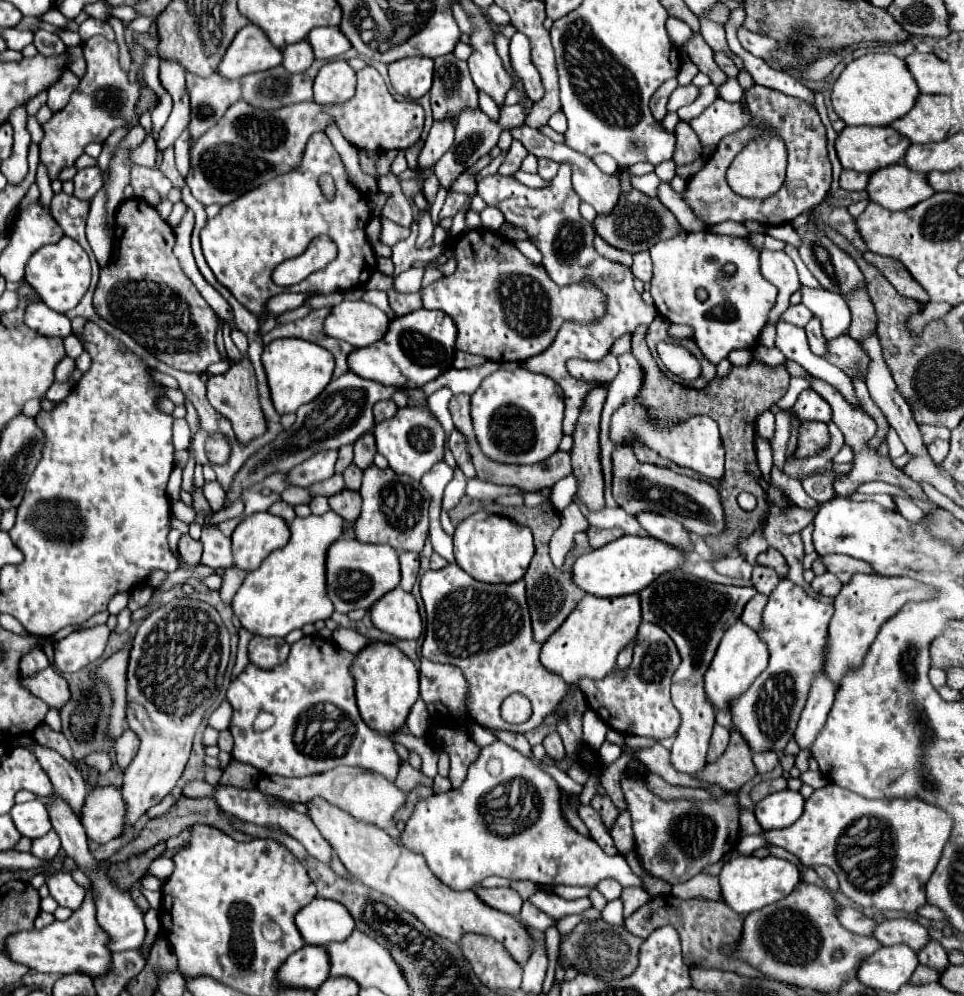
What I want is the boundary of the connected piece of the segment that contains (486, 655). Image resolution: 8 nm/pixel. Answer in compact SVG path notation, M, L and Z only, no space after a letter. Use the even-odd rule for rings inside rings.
M450 563L440 571L426 571L422 575L420 597L426 609L426 635L420 655L462 671L468 683L466 709L478 723L492 729L526 733L536 729L564 699L564 681L540 667L538 653L542 645L532 639L524 579L498 585L480 583L456 563ZM512 693L526 695L534 707L532 717L522 725L506 723L500 717L500 705Z

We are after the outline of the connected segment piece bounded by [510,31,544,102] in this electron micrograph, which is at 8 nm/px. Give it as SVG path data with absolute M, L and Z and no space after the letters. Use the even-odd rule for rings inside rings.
M518 31L510 39L510 67L516 73L516 77L522 79L529 98L533 102L541 100L544 96L544 88L541 77L531 62L529 40ZM537 78L539 78L539 86L537 86Z

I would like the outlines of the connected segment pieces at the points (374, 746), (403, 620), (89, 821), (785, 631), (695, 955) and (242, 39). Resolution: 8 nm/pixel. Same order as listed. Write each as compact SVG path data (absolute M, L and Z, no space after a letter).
M318 635L296 641L288 659L270 671L248 663L246 669L228 687L228 701L232 705L230 733L234 737L232 757L240 763L256 767L266 775L304 777L330 771L338 765L350 765L380 773L390 783L394 783L400 769L400 759L390 737L380 737L366 723L362 723L354 701L354 679L350 673L352 663L354 653L340 649L332 639L322 639Z
M394 587L372 605L370 619L374 627L398 639L418 639L422 633L418 603L412 593L400 587Z
M102 787L92 789L80 811L86 837L94 843L108 843L122 835L124 829L124 799L120 789Z
M780 579L778 587L770 593L770 601L764 609L766 629L760 631L770 649L770 663L748 691L732 699L728 707L734 727L746 739L752 753L772 749L782 753L792 739L800 711L804 709L804 699L808 697L808 683L812 683L812 675L820 671L820 651L828 635L830 619L832 605L806 595L800 585L788 579Z
M660 895L650 899L646 905L642 905L636 913L632 913L624 925L628 927L630 933L638 935L638 937L648 937L654 929L662 927L662 925L672 925L682 941L682 957L686 965L702 965L702 967L710 967L710 969L722 969L722 971L734 971L738 975L746 975L746 977L758 977L758 979L768 979L766 975L762 975L756 967L734 959L732 955L724 955L720 949L722 945L736 945L740 941L742 935L742 925L744 925L744 917L738 915L736 911L732 911L726 903L718 903L718 901L710 901L710 899L702 899L702 897L694 897L694 899L678 899L674 895Z
M246 25L228 47L218 73L226 79L242 79L248 73L272 69L282 63L282 51L268 41L258 25Z

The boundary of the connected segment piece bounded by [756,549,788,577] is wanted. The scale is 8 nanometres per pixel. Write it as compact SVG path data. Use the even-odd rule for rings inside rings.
M768 549L768 551L760 553L756 561L758 561L760 565L774 567L774 569L776 569L776 573L778 573L780 577L786 577L786 571L788 571L788 567L786 567L786 561L784 561L784 557L782 557L782 555L780 555L776 549Z

